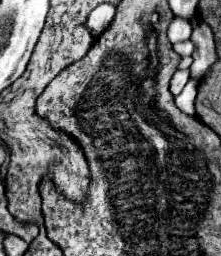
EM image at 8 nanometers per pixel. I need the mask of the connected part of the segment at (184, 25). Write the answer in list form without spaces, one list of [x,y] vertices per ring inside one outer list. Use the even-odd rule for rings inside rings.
[[[173,16],[171,24],[169,24],[169,40],[171,42],[183,42],[189,40],[191,36],[191,24],[187,18],[181,16]]]

